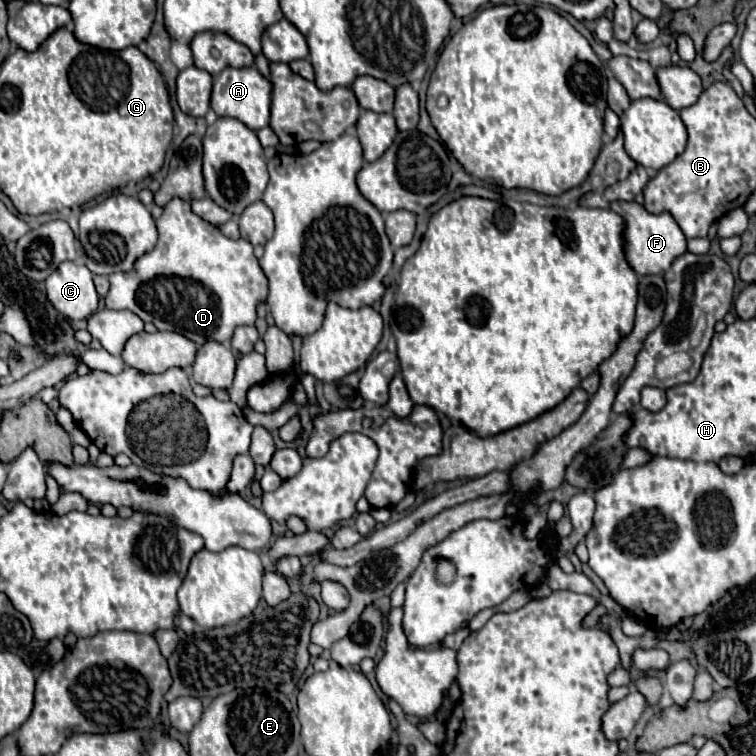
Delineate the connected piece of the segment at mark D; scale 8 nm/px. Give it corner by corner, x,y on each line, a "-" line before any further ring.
173,198
157,220
159,242
155,250
143,254
129,272
117,272
109,276
111,290
105,296
105,304
111,310
131,310
143,322
155,324
157,330
177,332
195,344
205,344
209,340
227,344
237,326
253,326
257,320
255,308
259,302
267,300
269,288
267,278
253,254
253,246
245,240
231,240
221,234
219,226
201,220
193,210
191,202

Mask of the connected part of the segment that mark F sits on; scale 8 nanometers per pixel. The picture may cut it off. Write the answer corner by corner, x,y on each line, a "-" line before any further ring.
613,202
611,210
617,212
619,216
623,216
627,228
625,228
625,254
627,254
627,262
631,264
631,268
641,274
663,274
669,264
673,264
673,260
677,256
681,256
683,252
687,252
687,240
685,234
681,232
679,224
675,222
675,218
669,212
661,212
661,214
651,214
647,212
639,202

